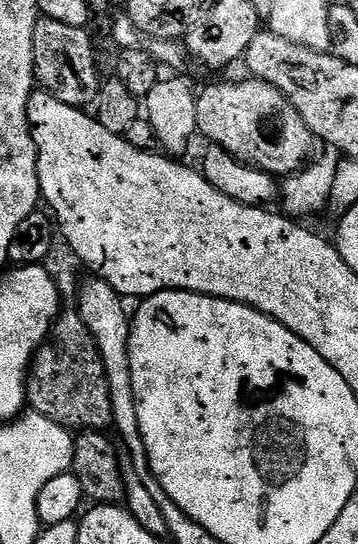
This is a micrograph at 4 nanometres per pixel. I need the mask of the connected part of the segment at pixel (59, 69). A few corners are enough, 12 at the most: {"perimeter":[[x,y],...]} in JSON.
{"perimeter":[[43,16],[34,28],[36,81],[77,108],[100,96],[85,27]]}

